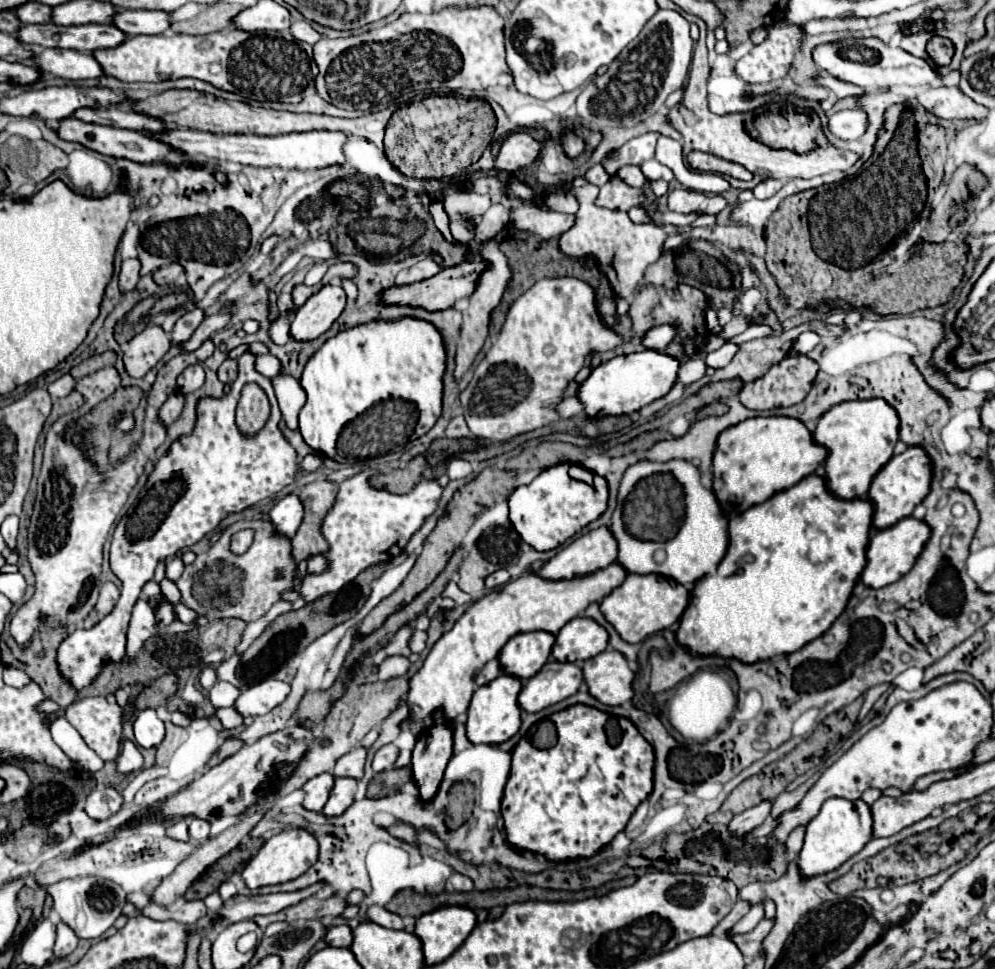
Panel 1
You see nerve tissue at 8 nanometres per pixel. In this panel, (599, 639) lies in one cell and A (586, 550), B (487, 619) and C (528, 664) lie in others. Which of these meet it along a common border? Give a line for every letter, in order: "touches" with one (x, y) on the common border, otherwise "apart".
A: apart
B: touches (569, 621)
C: touches (552, 646)

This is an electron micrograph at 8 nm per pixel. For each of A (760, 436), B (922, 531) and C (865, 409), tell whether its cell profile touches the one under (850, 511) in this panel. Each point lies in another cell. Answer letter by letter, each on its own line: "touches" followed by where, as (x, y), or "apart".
A: touches (773, 495)
B: touches (865, 553)
C: touches (836, 495)

